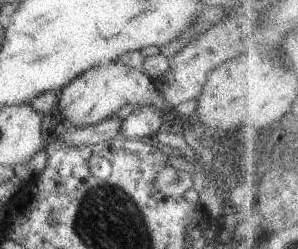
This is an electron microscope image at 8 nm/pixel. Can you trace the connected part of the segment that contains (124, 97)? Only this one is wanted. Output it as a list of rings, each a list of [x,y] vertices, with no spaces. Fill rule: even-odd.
[[[117,61],[88,69],[62,87],[60,91],[56,118],[57,121],[69,127],[85,127],[108,120],[127,103],[131,103],[134,107],[144,107],[145,104],[155,106],[164,113],[165,118],[175,112],[173,108],[168,107],[165,98],[155,88],[152,78],[146,71],[123,65]]]

